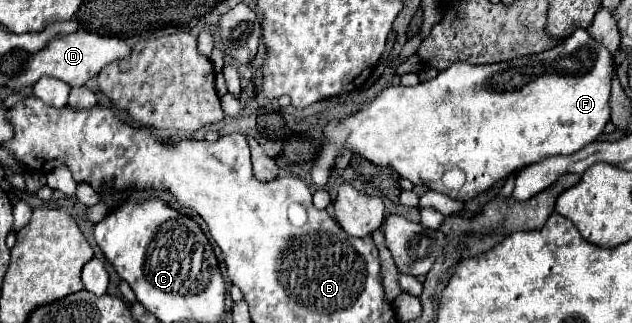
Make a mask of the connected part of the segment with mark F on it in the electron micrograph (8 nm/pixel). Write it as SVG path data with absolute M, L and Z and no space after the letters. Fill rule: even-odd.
M576 28L576 32L556 48L534 56L488 66L454 62L430 82L412 88L388 86L372 104L364 104L360 110L328 122L324 128L328 144L314 162L312 180L316 186L324 186L336 154L350 148L354 154L360 154L374 164L390 164L412 184L422 184L454 200L470 200L518 168L530 166L548 156L574 154L594 142L610 120L608 96L612 74L612 56L604 46L594 42L584 28Z

